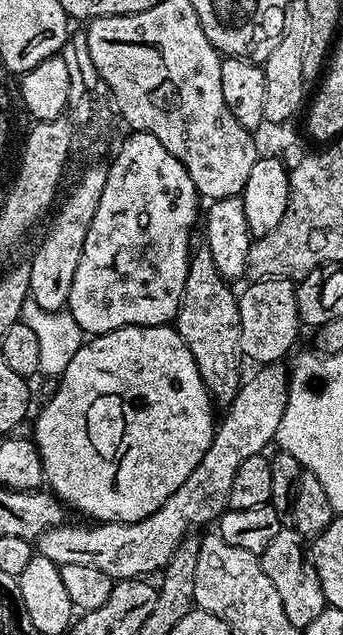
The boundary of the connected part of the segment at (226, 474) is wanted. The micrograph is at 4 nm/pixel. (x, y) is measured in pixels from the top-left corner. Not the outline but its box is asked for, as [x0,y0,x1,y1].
[34,363,289,581]

